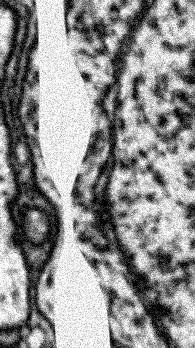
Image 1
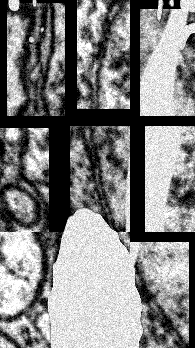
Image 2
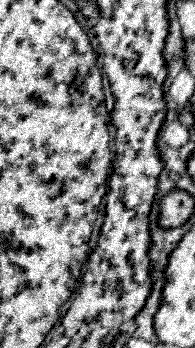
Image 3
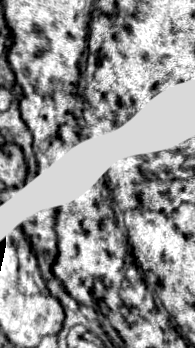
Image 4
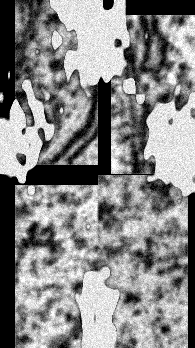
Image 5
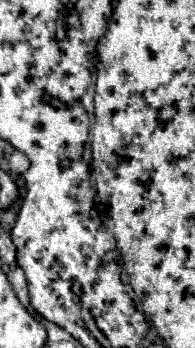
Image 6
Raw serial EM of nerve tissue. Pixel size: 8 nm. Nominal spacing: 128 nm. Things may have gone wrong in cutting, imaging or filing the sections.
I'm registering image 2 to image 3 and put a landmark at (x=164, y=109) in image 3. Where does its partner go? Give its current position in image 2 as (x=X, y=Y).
(x=41, y=90)

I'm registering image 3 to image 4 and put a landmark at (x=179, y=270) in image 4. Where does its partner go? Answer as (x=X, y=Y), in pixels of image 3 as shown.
(x=35, y=293)

